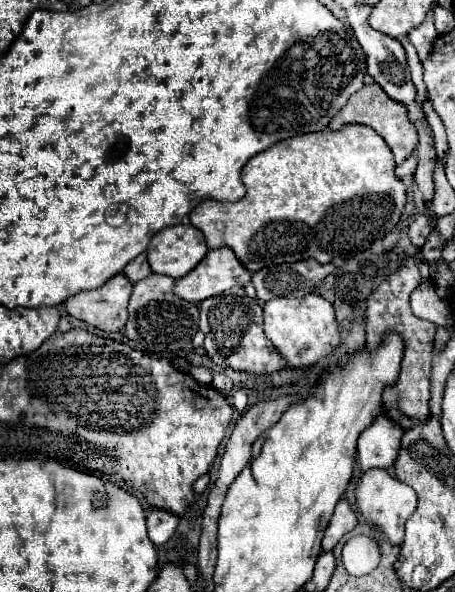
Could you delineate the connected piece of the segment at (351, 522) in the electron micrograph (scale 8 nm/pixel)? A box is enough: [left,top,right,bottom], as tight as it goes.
[323,499,357,551]

